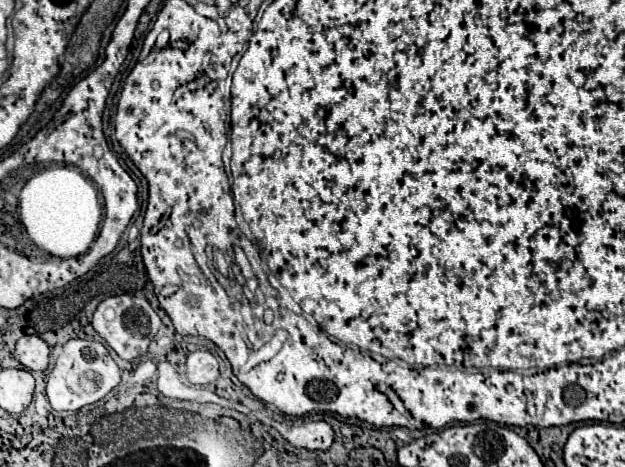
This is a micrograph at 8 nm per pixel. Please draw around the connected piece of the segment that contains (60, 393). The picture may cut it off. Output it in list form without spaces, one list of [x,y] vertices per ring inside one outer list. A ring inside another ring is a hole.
[[[70,339],[64,343],[54,369],[48,375],[46,395],[56,411],[80,411],[86,405],[98,403],[120,383],[120,371],[108,349],[98,341]]]

